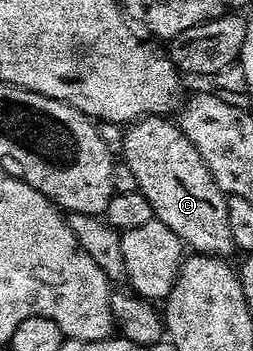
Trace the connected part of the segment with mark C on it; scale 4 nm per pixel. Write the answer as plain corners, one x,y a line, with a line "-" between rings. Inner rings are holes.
146,116
132,123
124,131
123,161
129,165
131,172
135,172
137,189
150,202
156,221
167,224
167,228
171,228
171,232
175,232
190,251
229,256
229,253
234,253
235,247
227,224
227,195
217,187
207,164
203,164
203,156
199,156
191,140
187,140
180,125
169,121
173,120
165,116

